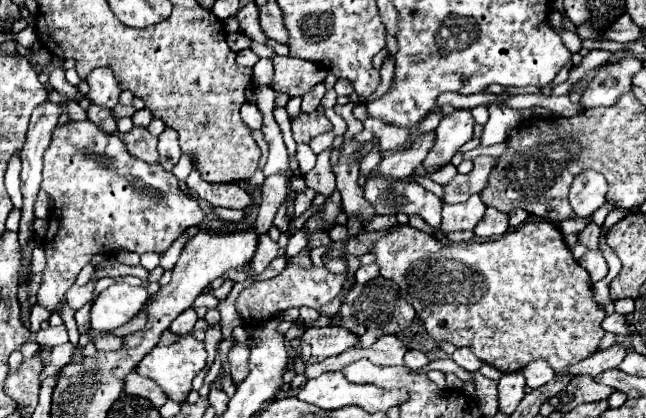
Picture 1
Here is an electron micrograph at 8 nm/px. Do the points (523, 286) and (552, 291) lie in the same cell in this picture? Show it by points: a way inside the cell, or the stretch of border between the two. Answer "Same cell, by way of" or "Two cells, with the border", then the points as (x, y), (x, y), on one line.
Same cell, by way of (539, 283)

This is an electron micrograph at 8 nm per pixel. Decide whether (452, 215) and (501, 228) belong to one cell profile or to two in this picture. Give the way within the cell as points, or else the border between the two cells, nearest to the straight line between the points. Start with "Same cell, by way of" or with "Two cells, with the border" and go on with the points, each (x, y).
Two cells, with the border (474, 231), (476, 224), (478, 224), (478, 222), (480, 222), (480, 220), (484, 217), (487, 207)

